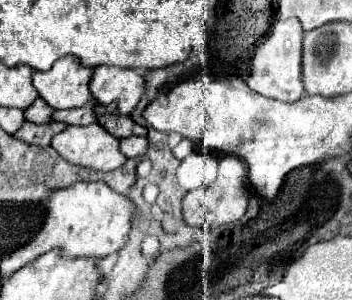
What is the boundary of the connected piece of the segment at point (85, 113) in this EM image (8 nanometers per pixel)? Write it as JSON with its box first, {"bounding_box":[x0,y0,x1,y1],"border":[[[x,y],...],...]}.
{"bounding_box":[53,100,99,126],"border":[[[89,100],[89,104],[85,104],[81,108],[75,108],[75,110],[57,110],[53,114],[53,120],[65,122],[65,124],[79,124],[79,126],[93,124],[93,122],[97,122],[97,118],[95,118],[95,106],[97,104],[99,102]]]}

